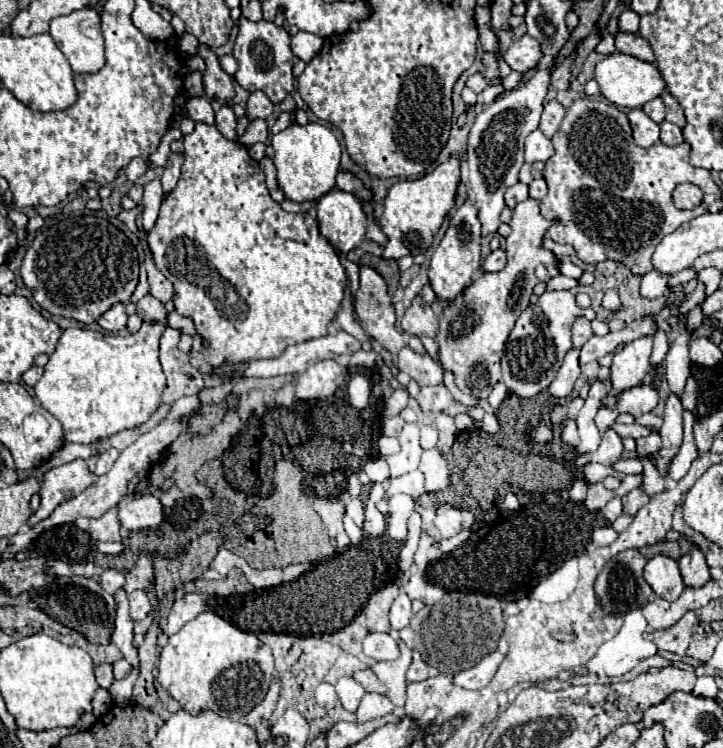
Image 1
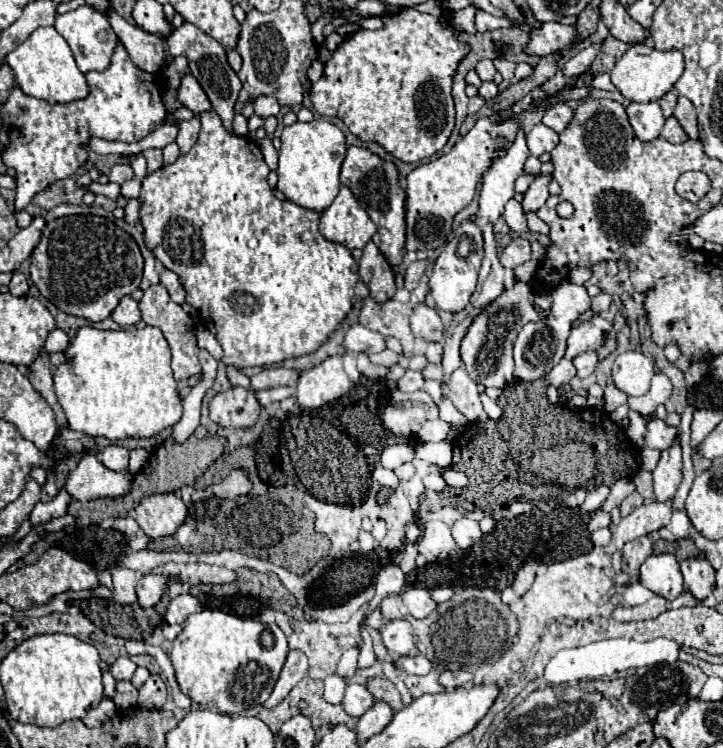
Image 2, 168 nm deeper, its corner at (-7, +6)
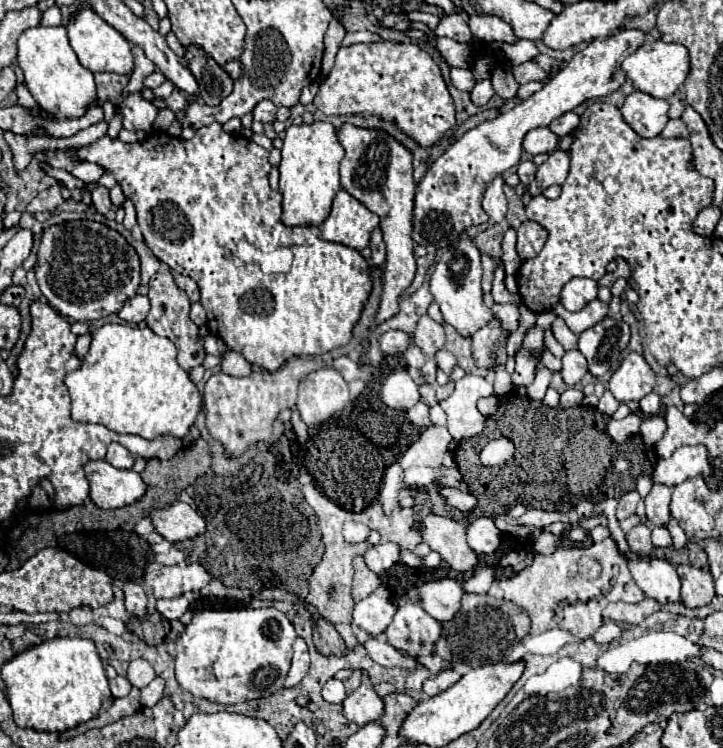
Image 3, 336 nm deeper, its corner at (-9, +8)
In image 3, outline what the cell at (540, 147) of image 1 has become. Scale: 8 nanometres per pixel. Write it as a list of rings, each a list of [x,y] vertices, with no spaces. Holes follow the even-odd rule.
[[[534,128],[526,134],[524,138],[524,150],[528,154],[544,154],[544,152],[554,152],[558,148],[558,136],[550,128]]]

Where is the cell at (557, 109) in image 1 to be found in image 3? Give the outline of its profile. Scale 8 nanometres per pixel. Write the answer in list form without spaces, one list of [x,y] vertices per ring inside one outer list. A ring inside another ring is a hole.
[[[566,112],[562,116],[558,116],[556,120],[552,120],[552,124],[548,126],[556,136],[568,136],[576,126],[578,126],[580,118],[576,112]]]

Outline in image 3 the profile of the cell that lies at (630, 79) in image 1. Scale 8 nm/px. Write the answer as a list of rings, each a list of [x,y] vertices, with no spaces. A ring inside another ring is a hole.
[[[650,38],[634,54],[630,54],[622,62],[622,70],[624,70],[626,78],[632,80],[634,90],[644,92],[644,94],[650,94],[654,98],[668,100],[680,88],[680,84],[688,76],[688,70],[690,70],[688,50],[682,44],[666,44],[662,40],[652,40]]]

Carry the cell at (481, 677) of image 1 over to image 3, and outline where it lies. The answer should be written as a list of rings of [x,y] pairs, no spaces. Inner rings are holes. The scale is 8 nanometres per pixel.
[[[444,670],[444,672],[432,676],[432,678],[428,678],[428,680],[424,682],[424,692],[426,692],[428,696],[440,694],[440,692],[444,692],[446,688],[450,688],[452,684],[456,684],[460,678],[462,678],[462,676],[460,676],[456,670]]]

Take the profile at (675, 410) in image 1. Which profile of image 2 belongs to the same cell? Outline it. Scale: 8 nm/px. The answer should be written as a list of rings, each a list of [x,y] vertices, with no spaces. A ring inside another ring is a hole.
[[[676,440],[668,450],[662,452],[662,458],[652,472],[654,476],[654,498],[660,502],[672,500],[676,488],[682,482],[682,450],[680,440]]]

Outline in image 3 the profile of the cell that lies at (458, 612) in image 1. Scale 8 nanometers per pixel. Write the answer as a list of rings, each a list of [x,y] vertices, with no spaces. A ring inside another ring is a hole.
[[[464,594],[458,614],[442,622],[442,634],[434,644],[434,654],[446,662],[464,662],[470,668],[480,668],[484,664],[496,664],[508,656],[514,644],[518,644],[530,630],[530,618],[520,606],[498,600],[488,594]]]

